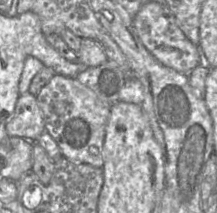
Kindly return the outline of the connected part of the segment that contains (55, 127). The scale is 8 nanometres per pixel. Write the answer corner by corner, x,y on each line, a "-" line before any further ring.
54,75
36,94
44,117
45,130
57,143
62,157
95,168
103,166
102,150
110,105
105,105
75,78

